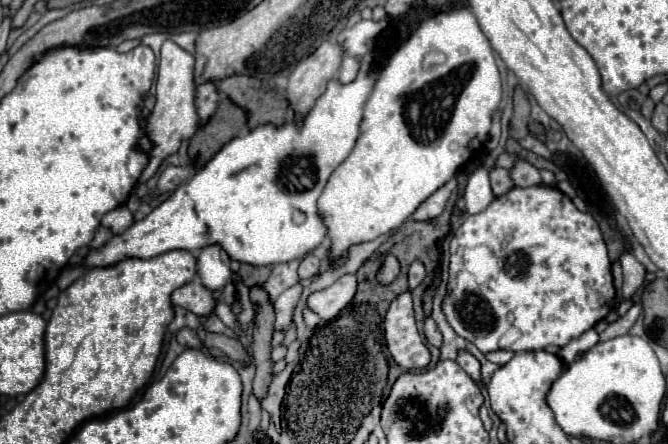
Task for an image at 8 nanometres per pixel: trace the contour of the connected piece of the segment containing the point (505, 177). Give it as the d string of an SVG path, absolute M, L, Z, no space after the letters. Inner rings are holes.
M495 168L495 170L491 172L491 186L493 186L495 196L501 196L501 194L509 192L509 190L513 188L513 180L511 180L509 170L505 170L505 168Z

